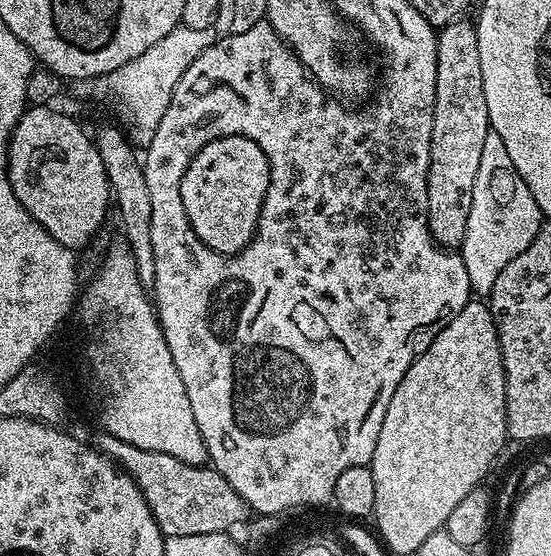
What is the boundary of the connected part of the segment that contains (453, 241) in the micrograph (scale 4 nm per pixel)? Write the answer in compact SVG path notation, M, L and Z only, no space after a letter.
M459 19L441 26L437 30L436 43L436 103L434 104L434 118L432 119L432 143L430 144L430 162L428 163L428 223L434 236L434 242L442 248L457 250L464 243L464 231L468 231L468 215L472 212L472 186L476 183L476 171L480 167L480 150L484 147L484 139L491 133L488 119L488 103L484 99L484 74L480 71L480 43L478 42L478 26L473 20Z

